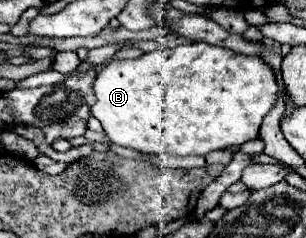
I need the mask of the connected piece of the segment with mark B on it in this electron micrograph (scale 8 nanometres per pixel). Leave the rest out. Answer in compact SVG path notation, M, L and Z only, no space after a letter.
M194 42L176 48L162 48L136 60L110 60L94 80L96 104L92 106L92 116L100 120L106 136L118 146L154 154L200 156L254 140L262 118L276 100L276 92L278 86L274 72L258 56L242 56L220 46Z

